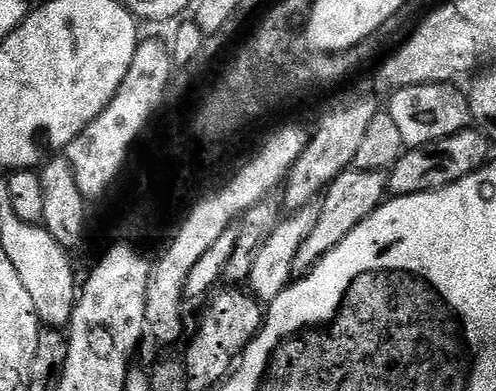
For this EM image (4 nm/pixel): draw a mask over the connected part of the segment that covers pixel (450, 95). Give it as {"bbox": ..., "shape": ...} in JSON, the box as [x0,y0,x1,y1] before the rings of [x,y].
{"bbox":[388,82,471,148],"shape":[[[429,82],[423,86],[409,86],[403,90],[396,90],[389,95],[390,106],[388,106],[388,113],[390,113],[392,121],[400,131],[403,147],[424,148],[430,142],[438,142],[441,138],[450,138],[453,134],[458,134],[471,125],[470,99],[463,91],[461,94],[457,90],[458,88],[457,85],[445,82]]]}

